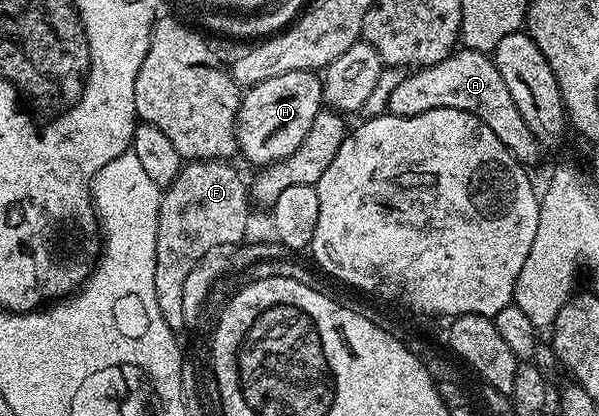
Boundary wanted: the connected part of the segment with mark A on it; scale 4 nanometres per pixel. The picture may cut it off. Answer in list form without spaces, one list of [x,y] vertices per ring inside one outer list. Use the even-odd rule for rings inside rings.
[[[454,49],[452,54],[441,60],[439,64],[422,66],[406,73],[403,84],[391,92],[388,113],[395,116],[419,116],[435,108],[455,108],[473,114],[514,154],[517,161],[530,164],[543,150],[540,142],[527,128],[523,116],[519,116],[519,108],[515,108],[515,100],[511,100],[511,92],[507,92],[507,84],[503,84],[503,76],[499,76],[499,68],[493,63],[489,54],[478,50]]]

